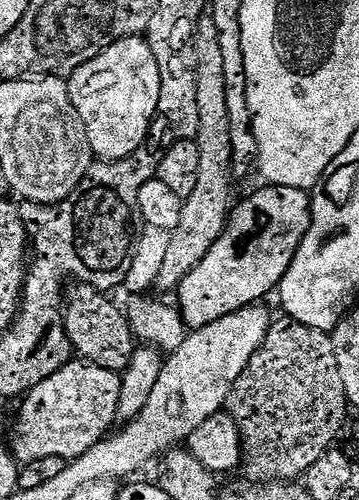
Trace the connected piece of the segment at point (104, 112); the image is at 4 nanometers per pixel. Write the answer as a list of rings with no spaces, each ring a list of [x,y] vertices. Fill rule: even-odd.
[[[142,36],[113,43],[97,59],[89,59],[89,63],[77,67],[66,84],[96,158],[123,161],[147,144],[147,134],[163,94],[163,76],[149,43]]]

